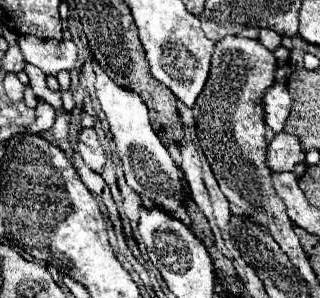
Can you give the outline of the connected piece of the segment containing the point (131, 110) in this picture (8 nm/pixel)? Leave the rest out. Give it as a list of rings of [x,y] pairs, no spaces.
[[[92,60],[92,68],[96,72],[96,98],[110,124],[110,132],[114,136],[116,152],[120,156],[128,186],[138,194],[144,192],[148,198],[154,200],[158,208],[176,212],[178,206],[182,206],[184,178],[180,168],[174,164],[172,156],[168,154],[166,146],[160,142],[160,138],[152,130],[144,100],[138,96],[138,92],[130,92],[128,88],[122,88],[114,80],[110,80],[110,76],[106,76],[106,72],[96,60]]]

